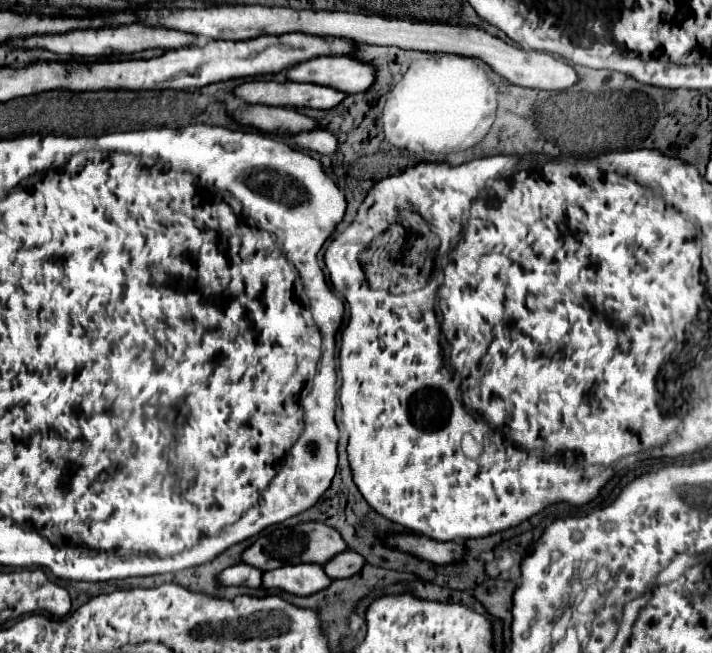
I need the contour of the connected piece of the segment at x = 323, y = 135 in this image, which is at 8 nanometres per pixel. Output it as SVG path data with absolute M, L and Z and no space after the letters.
M312 129L312 131L300 131L294 141L310 151L318 151L322 155L332 155L338 147L338 139L324 129Z

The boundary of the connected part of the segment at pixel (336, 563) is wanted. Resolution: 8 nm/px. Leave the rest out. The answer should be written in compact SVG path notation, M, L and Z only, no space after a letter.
M342 551L334 559L330 559L330 563L324 565L324 571L330 579L346 579L360 573L362 565L364 565L362 555L354 551Z

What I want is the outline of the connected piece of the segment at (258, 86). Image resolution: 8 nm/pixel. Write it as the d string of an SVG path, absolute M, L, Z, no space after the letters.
M244 83L236 87L236 95L246 103L264 103L274 107L312 107L312 109L332 109L344 97L344 91L314 85L314 83Z

